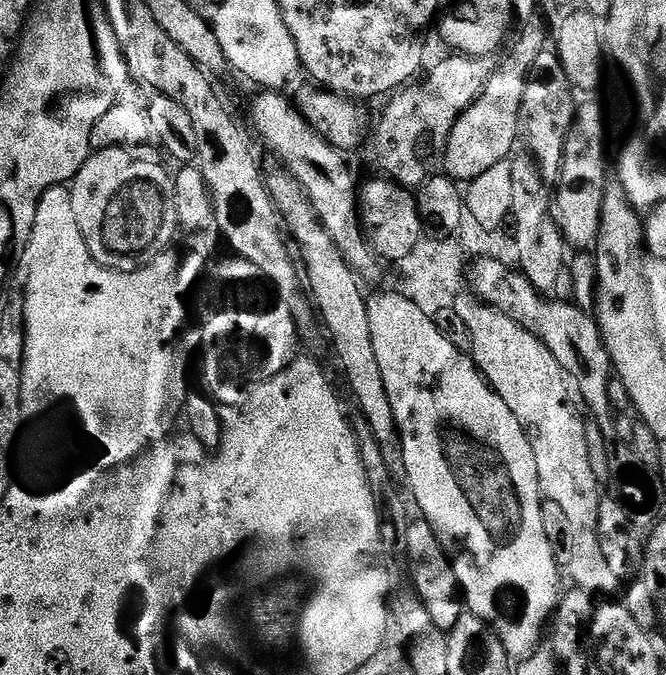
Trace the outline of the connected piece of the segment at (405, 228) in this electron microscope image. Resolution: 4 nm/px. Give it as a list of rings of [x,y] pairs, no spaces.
[[[375,178],[361,187],[358,194],[358,211],[365,239],[381,259],[399,262],[406,258],[416,245],[422,242],[424,231],[420,212],[417,210],[416,196],[401,185],[387,178]]]

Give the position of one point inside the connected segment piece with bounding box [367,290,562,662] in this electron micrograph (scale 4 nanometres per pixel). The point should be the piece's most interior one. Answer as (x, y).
(469, 464)

